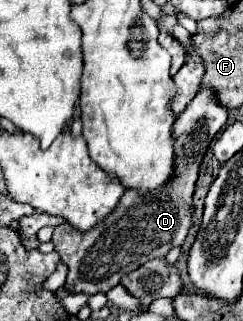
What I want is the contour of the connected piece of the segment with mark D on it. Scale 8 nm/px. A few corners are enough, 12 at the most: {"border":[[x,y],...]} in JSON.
{"border":[[201,89],[171,129],[175,183],[125,191],[91,231],[55,227],[69,293],[107,293],[183,245],[227,123]]}

